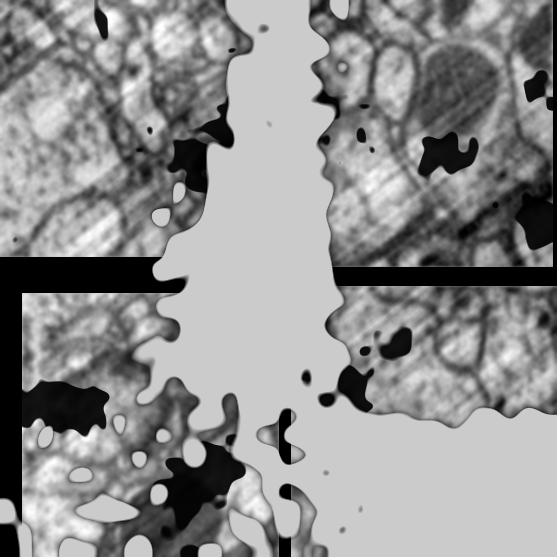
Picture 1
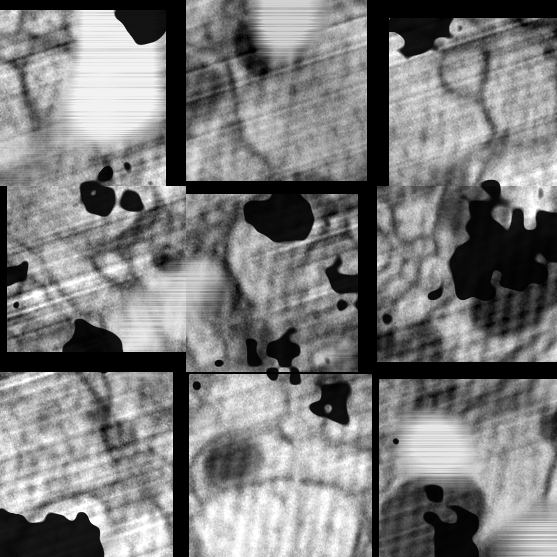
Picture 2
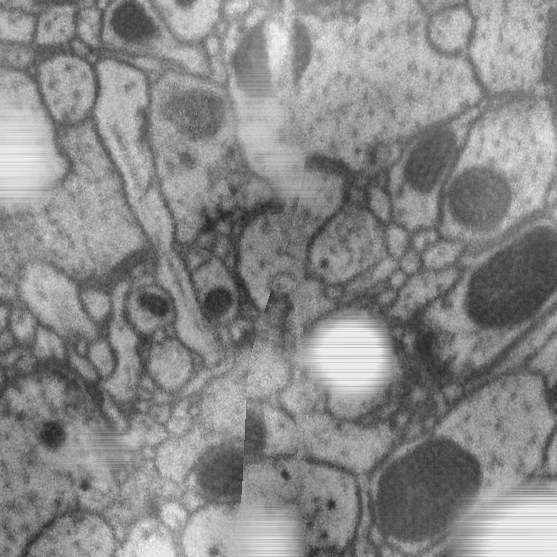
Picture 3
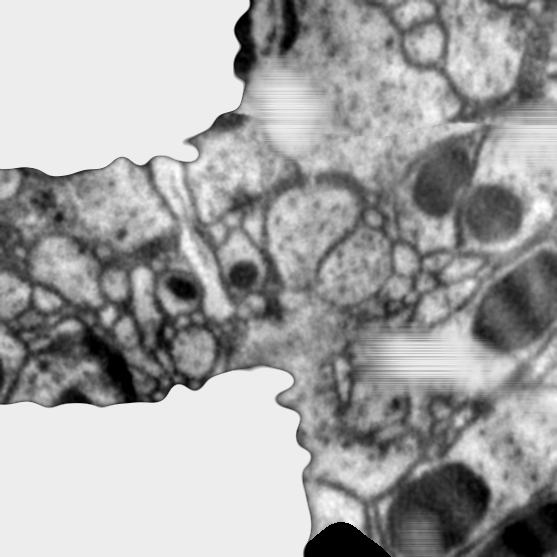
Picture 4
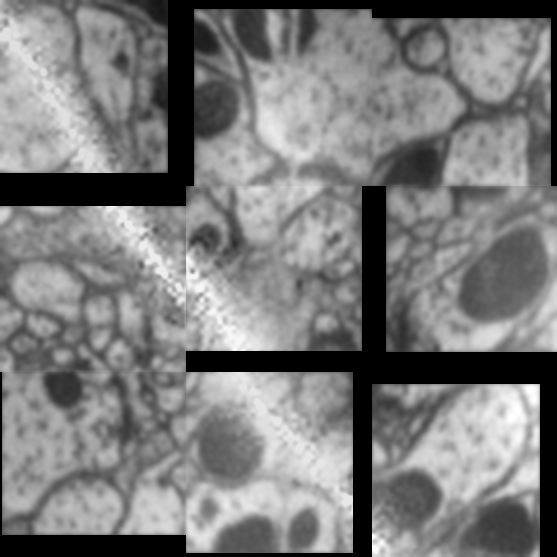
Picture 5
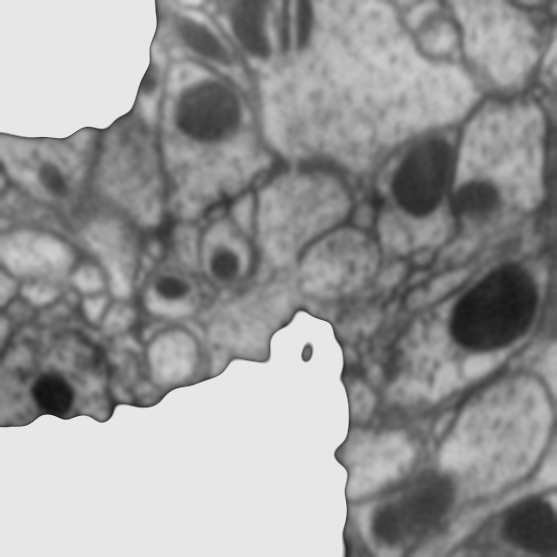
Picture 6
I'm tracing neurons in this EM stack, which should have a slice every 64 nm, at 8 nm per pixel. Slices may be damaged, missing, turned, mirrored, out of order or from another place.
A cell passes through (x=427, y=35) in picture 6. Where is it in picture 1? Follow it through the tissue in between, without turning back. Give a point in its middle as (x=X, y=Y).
(x=462, y=343)

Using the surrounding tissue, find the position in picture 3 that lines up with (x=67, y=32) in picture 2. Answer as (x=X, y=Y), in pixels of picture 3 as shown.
(x=82, y=42)

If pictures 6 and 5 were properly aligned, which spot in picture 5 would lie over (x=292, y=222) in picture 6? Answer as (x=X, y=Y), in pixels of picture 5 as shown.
(x=274, y=192)

